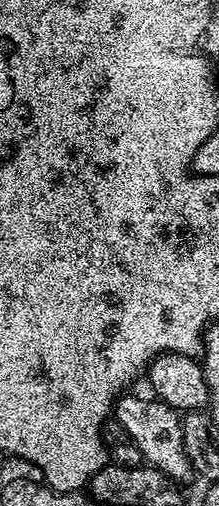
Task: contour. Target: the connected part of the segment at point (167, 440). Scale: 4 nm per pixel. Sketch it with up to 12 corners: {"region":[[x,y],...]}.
{"region":[[126,392],[112,417],[149,465],[195,477],[179,411]]}

